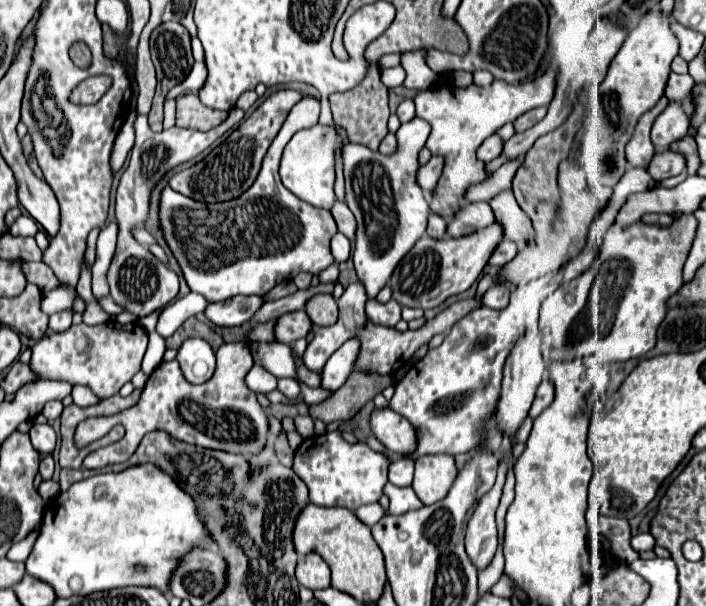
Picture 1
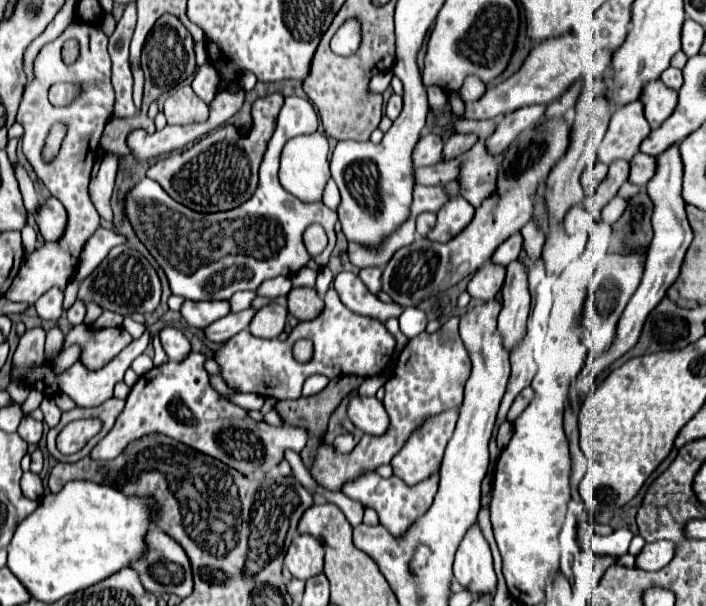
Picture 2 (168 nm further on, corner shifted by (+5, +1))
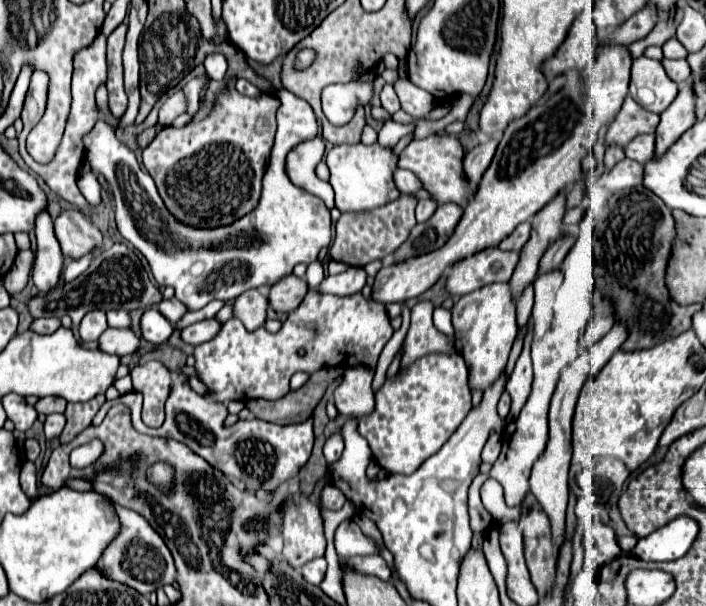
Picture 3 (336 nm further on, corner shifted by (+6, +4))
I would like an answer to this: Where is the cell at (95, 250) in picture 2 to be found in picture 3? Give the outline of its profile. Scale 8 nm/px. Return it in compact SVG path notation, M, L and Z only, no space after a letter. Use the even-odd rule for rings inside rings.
M88 254L86 258L80 258L80 260L72 260L72 262L68 262L66 264L66 268L64 268L64 272L62 272L62 278L64 278L64 282L58 282L58 284L66 284L66 282L70 282L72 278L76 278L78 274L82 274L88 266L90 266L90 262L92 262L92 254Z

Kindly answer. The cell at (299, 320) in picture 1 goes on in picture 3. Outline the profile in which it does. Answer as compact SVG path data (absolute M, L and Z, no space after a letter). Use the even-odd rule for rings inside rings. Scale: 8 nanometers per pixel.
M242 292L234 304L232 304L232 314L248 328L248 330L256 330L260 326L264 326L266 322L266 310L268 310L268 298L258 292Z

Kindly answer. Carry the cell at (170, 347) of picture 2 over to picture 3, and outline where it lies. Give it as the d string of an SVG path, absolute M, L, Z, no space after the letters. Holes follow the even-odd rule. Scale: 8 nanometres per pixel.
M148 308L140 318L140 334L150 344L162 344L172 336L172 324L156 308Z

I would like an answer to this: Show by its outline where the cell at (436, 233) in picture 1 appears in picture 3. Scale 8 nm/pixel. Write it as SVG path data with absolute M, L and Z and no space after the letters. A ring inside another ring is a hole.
M418 200L418 206L416 206L416 220L418 222L426 222L434 210L436 210L436 202L434 200Z

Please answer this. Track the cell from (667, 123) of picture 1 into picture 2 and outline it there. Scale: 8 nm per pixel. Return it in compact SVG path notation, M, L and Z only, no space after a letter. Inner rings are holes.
M659 79L649 83L649 87L645 87L641 101L645 103L645 117L651 125L651 129L661 127L661 123L673 113L673 109L677 107L677 93L669 91Z

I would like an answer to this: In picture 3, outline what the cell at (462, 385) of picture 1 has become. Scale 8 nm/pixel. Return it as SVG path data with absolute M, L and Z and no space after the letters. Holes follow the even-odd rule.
M420 300L412 306L412 320L404 342L402 366L408 366L408 362L418 360L428 352L454 352L450 338L434 328L432 310L434 306L430 300Z

